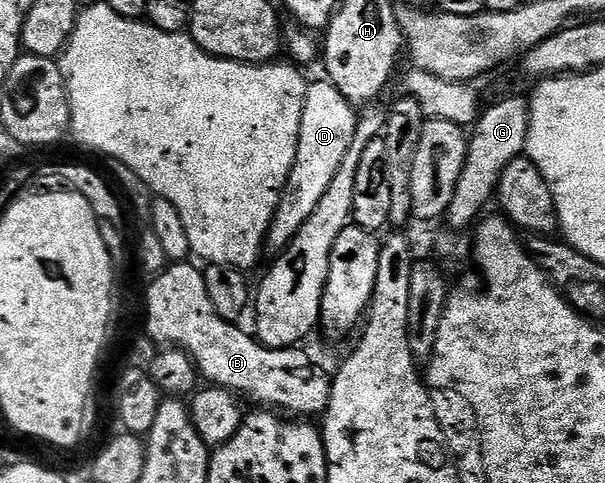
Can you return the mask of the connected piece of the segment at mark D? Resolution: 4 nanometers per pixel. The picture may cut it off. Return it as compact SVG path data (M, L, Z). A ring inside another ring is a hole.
M313 80L309 84L302 107L298 151L288 182L284 184L284 189L280 193L280 202L266 238L267 248L273 249L273 254L283 253L285 247L294 239L294 235L298 235L302 223L310 219L310 214L314 211L314 207L318 207L322 195L326 195L326 190L330 188L330 182L334 180L334 175L338 172L338 166L346 156L350 143L354 143L357 120L357 110L331 81Z

